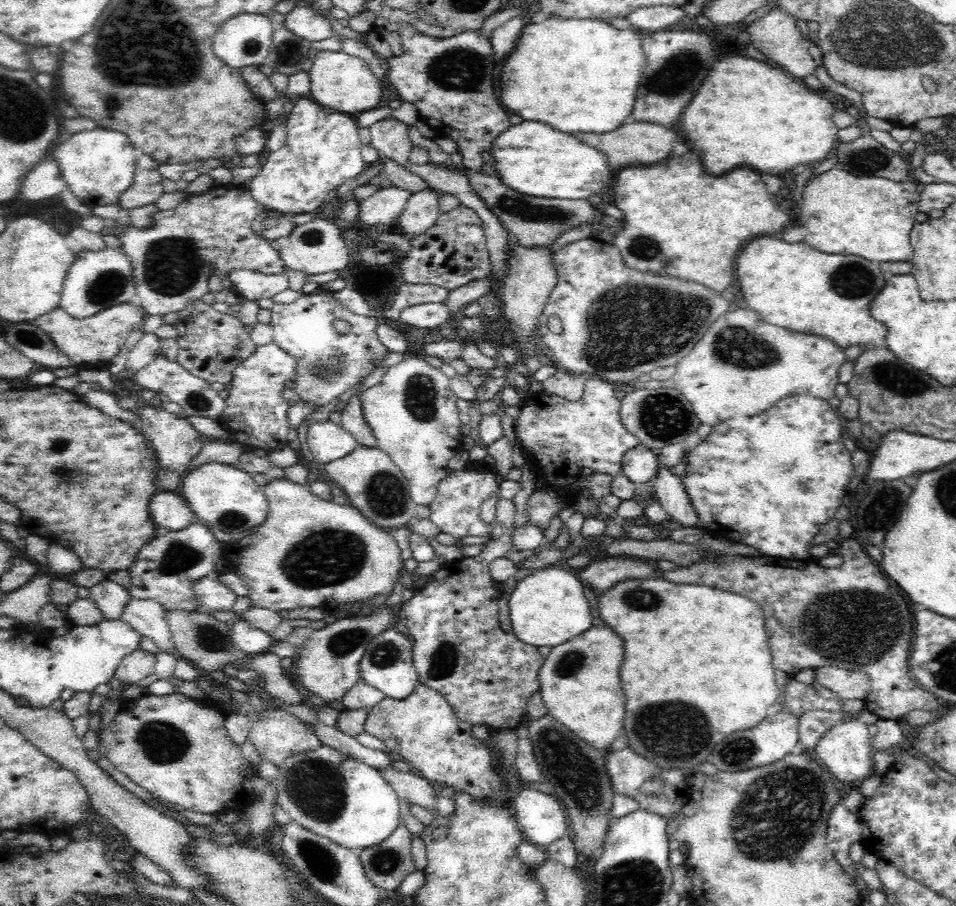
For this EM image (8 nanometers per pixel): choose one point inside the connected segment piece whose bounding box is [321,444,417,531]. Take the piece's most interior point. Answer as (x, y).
(375, 486)

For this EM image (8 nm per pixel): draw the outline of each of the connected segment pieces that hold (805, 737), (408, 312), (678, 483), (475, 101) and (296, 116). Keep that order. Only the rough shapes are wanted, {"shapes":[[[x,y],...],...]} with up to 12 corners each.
{"shapes":[[[804,712],[799,716],[799,750],[813,753],[844,712]],[[442,303],[416,304],[399,320],[416,328],[438,328],[451,322]],[[660,464],[651,483],[670,521],[700,524],[682,477]],[[401,28],[385,80],[467,170],[510,128],[483,31]],[[303,96],[285,146],[248,186],[264,208],[316,211],[367,166],[356,120]]]}

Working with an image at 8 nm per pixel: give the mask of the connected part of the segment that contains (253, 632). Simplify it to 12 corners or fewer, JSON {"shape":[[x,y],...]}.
{"shape":[[244,618],[231,624],[234,648],[250,655],[268,652],[270,633]]}

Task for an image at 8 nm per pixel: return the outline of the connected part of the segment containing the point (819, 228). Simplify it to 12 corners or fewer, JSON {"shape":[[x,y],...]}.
{"shape":[[820,174],[806,244],[911,262],[921,186]]}

